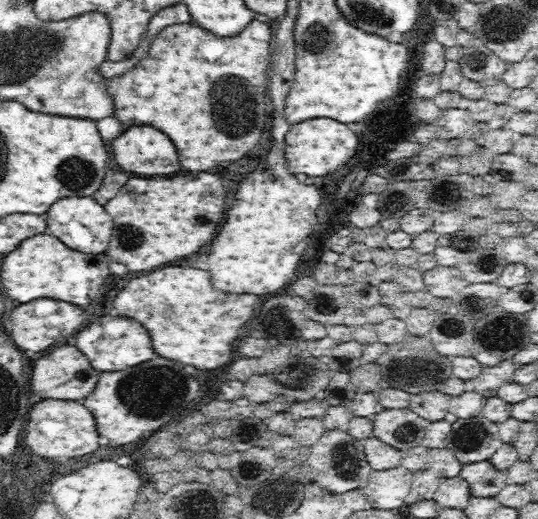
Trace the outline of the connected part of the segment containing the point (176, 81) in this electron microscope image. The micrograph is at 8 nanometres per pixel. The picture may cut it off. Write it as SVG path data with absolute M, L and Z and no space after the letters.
M256 19L230 39L220 39L193 22L166 27L152 39L147 55L138 66L108 78L108 93L114 95L116 101L116 117L128 127L148 123L164 131L176 145L180 169L188 173L208 171L212 165L220 165L220 161L238 161L258 145L264 133L270 33L270 25Z

